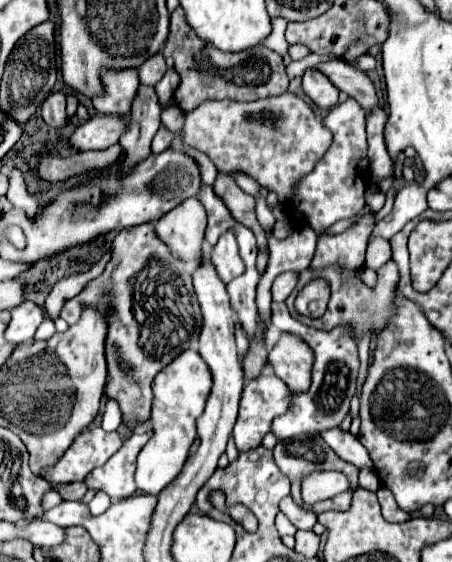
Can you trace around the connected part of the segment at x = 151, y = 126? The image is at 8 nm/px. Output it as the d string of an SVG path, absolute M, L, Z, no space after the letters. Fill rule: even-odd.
M140 85L138 95L134 97L134 103L130 109L130 129L120 139L120 145L126 151L120 179L126 175L126 171L130 171L130 167L136 167L142 159L146 159L152 153L150 143L160 127L160 113L162 113L162 107L158 103L154 87Z

